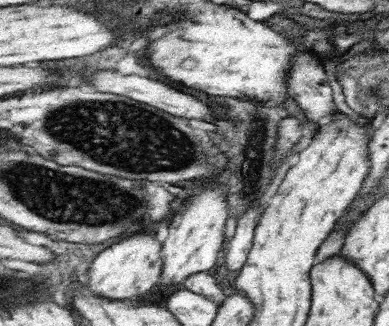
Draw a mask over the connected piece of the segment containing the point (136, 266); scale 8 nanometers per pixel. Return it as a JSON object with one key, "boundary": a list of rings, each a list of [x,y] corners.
{"boundary":[[[149,232],[136,233],[131,238],[123,238],[123,242],[115,244],[101,252],[87,271],[91,292],[102,298],[115,301],[138,301],[147,296],[155,284],[162,280],[163,243],[155,239]]]}

